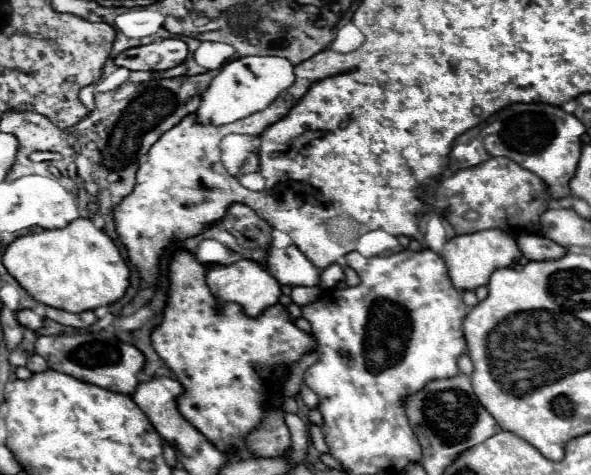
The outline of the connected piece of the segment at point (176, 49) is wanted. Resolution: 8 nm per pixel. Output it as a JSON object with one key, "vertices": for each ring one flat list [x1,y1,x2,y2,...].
{"vertices":[[167,38,167,40,155,40,147,46,137,46,123,50,115,64,123,66,127,70,167,70,177,64,181,64,187,58,189,50,187,44,179,38]]}

